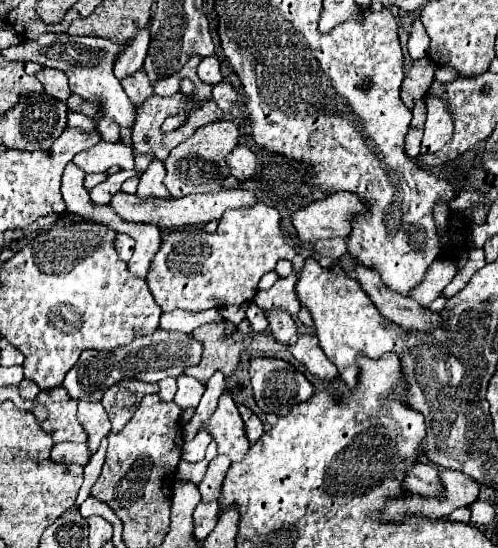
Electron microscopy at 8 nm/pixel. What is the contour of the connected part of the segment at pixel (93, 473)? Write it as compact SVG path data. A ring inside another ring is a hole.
M104 438L104 440L102 440L102 444L100 444L100 448L98 448L98 452L96 452L96 454L90 458L90 462L84 466L84 484L82 484L80 492L78 492L76 506L80 506L80 504L82 504L82 502L88 498L90 488L92 488L92 486L94 486L94 482L98 480L98 474L102 472L102 464L104 464L106 446L108 446L108 440Z

